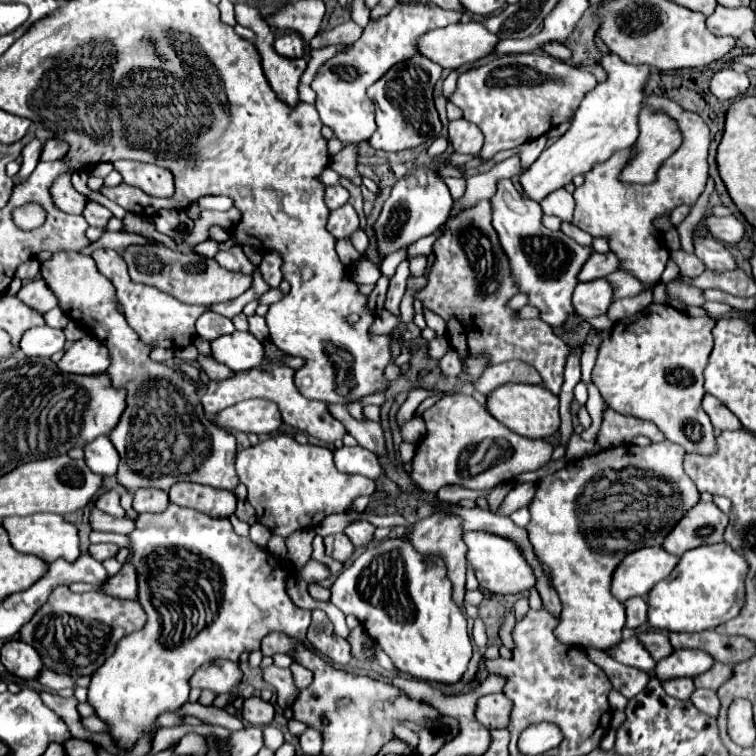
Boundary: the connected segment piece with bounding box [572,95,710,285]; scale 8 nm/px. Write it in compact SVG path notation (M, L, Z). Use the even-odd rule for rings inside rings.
M650 95L646 97L646 105L656 111L668 113L668 117L672 117L680 125L684 143L672 157L668 157L668 161L664 161L652 185L632 185L632 183L620 181L620 173L624 165L630 161L632 155L636 155L634 145L628 149L616 151L608 161L594 165L594 169L590 169L584 175L584 183L574 191L576 211L574 211L572 223L582 231L590 233L592 237L606 235L610 239L610 249L620 259L622 269L630 271L642 283L651 285L651 278L660 276L664 271L664 261L668 261L667 247L660 239L654 237L656 229L652 227L652 219L658 215L670 213L678 205L692 207L702 195L708 181L706 157L708 157L708 145L710 145L710 131L696 113L684 111L678 103L670 99Z

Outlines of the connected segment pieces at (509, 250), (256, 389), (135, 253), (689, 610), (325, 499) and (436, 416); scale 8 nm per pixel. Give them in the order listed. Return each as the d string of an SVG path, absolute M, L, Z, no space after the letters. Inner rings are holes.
M510 179L498 181L498 191L492 197L492 227L498 233L498 241L504 247L504 255L508 257L512 279L518 285L520 293L528 295L528 305L540 311L540 319L550 327L560 329L572 313L572 293L576 289L578 273L584 267L584 261L592 255L590 245L580 245L572 237L564 233L552 233L540 223L540 205L526 203L518 191L514 189Z
M266 359L260 367L256 369L250 369L250 371L244 371L244 373L236 373L232 379L226 379L226 381L210 381L208 383L208 389L202 397L202 405L204 405L204 411L208 413L208 417L214 417L216 413L220 413L222 409L226 407L232 407L236 405L238 401L244 401L244 399L270 399L274 403L278 403L278 409L282 413L282 419L284 423L324 441L324 443L334 443L338 439L342 439L348 431L344 429L344 425L332 417L332 413L328 411L328 405L322 403L322 401L312 401L312 399L306 399L294 385L292 381L294 377L294 369L290 367L284 367L284 365L270 365Z
M128 245L124 251L120 251L120 255L124 257L130 279L134 283L152 285L176 297L178 301L190 303L190 305L212 305L220 301L230 301L242 295L252 283L252 277L222 269L214 259L204 259L196 253L172 251L164 245L160 247L158 245Z
M726 543L696 547L684 553L668 579L648 593L648 623L668 633L698 633L736 617L744 603L744 577L748 563Z
M272 435L240 451L236 473L248 487L246 499L256 509L258 521L280 537L288 537L296 529L316 529L328 515L346 513L356 497L376 491L376 485L366 477L340 473L328 447L300 445L290 435Z
M472 395L444 397L434 407L426 409L422 415L426 421L426 435L416 449L410 477L424 491L430 491L430 493L436 493L444 485L460 485L466 489L492 489L492 487L500 485L502 481L512 481L520 473L540 469L542 465L546 465L550 461L552 451L554 451L554 447L544 439L526 439L526 437L516 435L514 431L506 429Z

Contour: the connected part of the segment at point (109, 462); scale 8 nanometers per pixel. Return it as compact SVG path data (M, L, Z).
M104 435L104 437L96 437L96 441L92 441L84 447L84 459L86 459L86 465L94 473L114 475L120 457L118 457L118 451L114 449L114 445L110 443L110 439Z

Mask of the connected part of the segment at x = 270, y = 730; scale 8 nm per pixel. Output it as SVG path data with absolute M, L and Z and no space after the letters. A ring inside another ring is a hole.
M266 725L266 727L262 729L262 733L264 733L264 745L266 745L268 749L272 749L272 751L276 751L276 749L284 743L282 731L276 729L274 725Z

